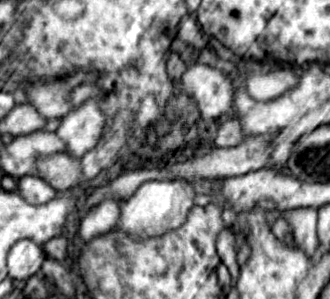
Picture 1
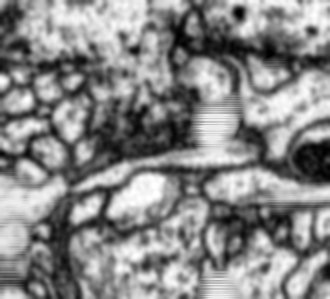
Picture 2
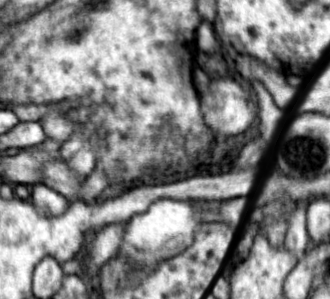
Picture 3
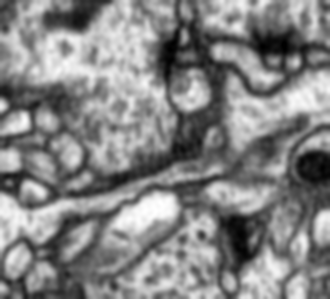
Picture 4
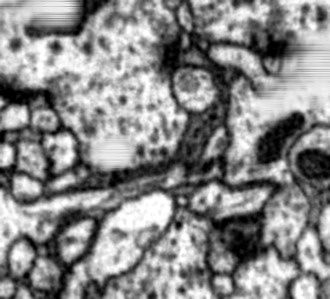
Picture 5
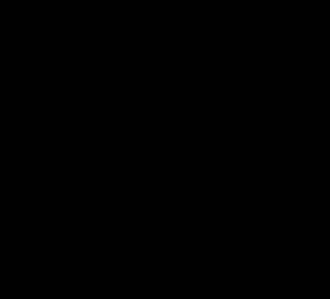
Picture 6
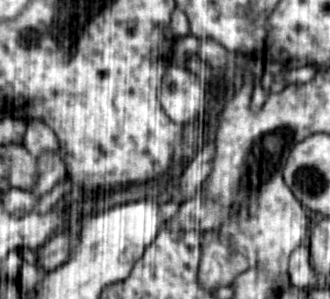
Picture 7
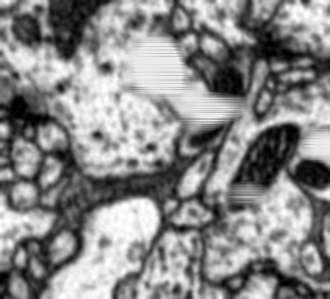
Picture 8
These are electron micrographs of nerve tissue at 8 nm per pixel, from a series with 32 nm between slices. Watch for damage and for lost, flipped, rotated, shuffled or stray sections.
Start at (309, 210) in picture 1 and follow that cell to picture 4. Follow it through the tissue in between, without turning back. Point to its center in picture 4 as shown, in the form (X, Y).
(300, 248)

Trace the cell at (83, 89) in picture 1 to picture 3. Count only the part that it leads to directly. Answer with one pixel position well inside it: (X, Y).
(80, 114)

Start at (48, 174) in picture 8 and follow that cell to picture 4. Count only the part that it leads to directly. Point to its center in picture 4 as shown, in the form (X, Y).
(66, 146)

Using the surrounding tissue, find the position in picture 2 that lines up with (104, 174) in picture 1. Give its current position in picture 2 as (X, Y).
(97, 160)

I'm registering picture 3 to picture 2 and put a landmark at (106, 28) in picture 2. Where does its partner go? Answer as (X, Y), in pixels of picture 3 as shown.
(108, 56)

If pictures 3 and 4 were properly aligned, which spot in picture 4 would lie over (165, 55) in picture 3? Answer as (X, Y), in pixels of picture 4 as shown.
(151, 52)

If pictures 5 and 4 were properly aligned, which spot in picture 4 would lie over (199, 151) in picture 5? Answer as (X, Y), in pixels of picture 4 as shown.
(194, 152)

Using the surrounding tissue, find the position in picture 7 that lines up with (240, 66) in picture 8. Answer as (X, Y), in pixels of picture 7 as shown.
(235, 67)

